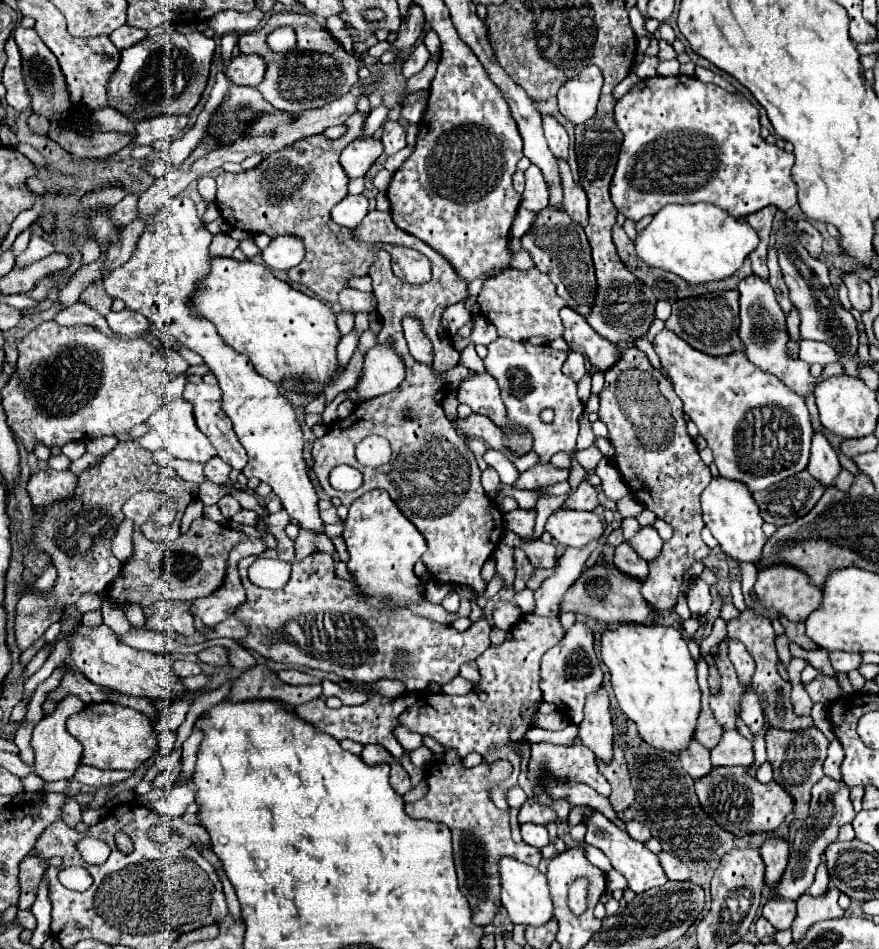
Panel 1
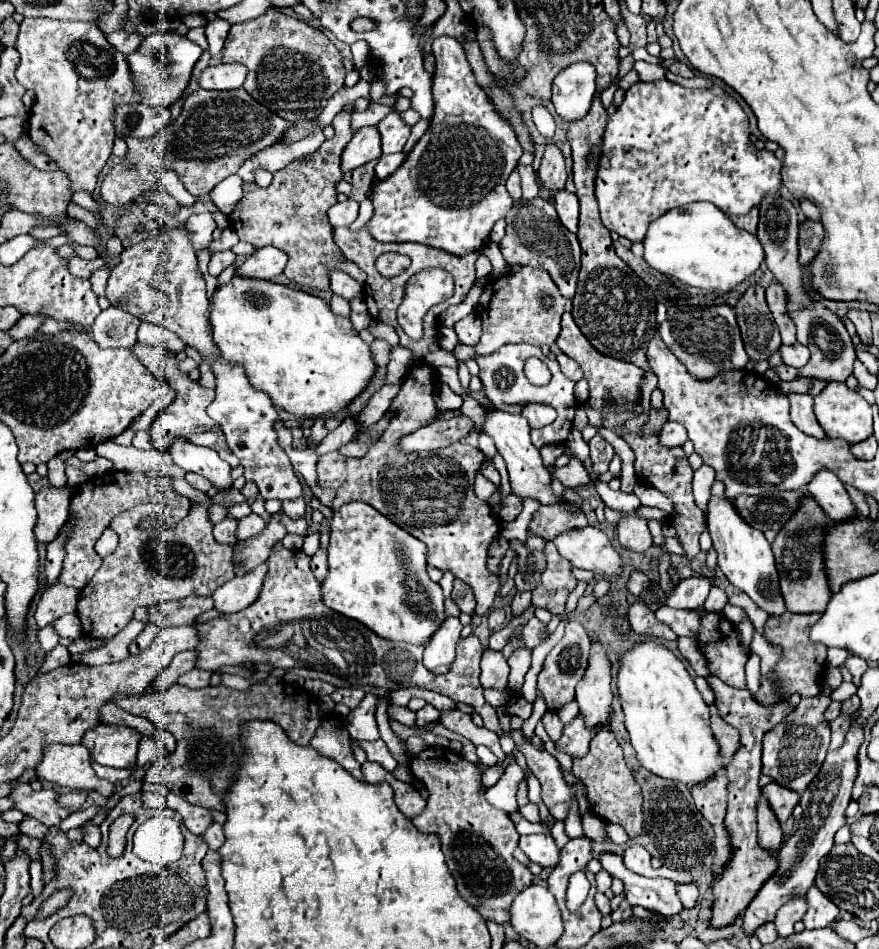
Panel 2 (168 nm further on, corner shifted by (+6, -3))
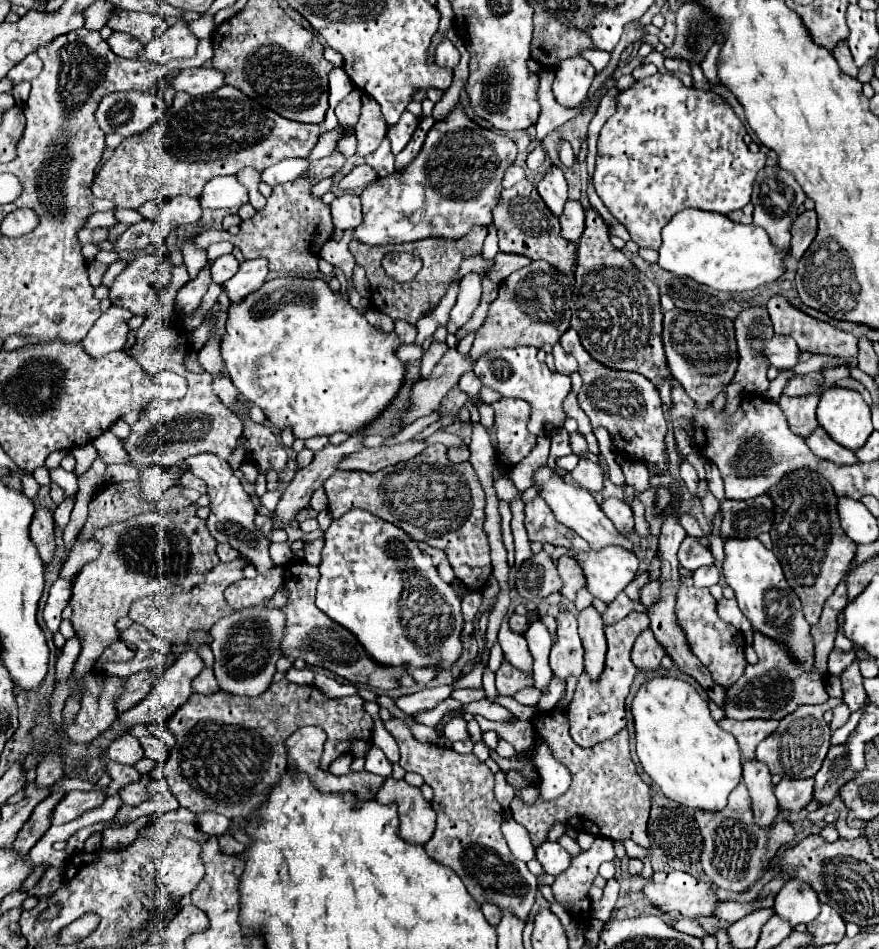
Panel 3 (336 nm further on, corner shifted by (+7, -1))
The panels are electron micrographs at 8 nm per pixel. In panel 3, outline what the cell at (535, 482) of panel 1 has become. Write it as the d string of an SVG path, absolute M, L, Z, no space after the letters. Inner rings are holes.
M581 459L579 465L571 471L573 481L587 491L601 491L605 483L605 467L601 463L591 463Z

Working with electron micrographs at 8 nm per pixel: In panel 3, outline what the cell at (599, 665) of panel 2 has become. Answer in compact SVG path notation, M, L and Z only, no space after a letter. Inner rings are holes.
M593 605L585 607L579 613L579 635L581 635L583 647L585 647L585 671L595 681L605 669L607 643L605 643L603 629L605 629L603 617L597 613L597 609Z

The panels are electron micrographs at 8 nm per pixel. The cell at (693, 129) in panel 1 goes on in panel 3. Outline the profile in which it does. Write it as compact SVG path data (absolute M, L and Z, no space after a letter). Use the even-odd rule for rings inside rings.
M653 75L635 81L633 87L617 97L615 115L607 119L597 141L597 169L593 185L611 215L627 227L639 247L659 249L661 229L683 209L703 209L727 215L743 209L751 199L757 171L765 167L763 153L751 153L743 141L745 125L737 119L731 105L717 93L685 87L675 75Z

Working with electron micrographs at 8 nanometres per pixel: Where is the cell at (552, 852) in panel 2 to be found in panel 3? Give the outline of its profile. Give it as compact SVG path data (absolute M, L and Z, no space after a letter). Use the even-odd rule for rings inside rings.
M545 841L545 845L537 847L535 857L549 875L563 873L571 865L571 855L559 843L551 843L551 841Z

